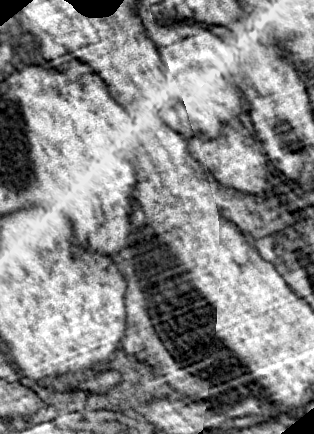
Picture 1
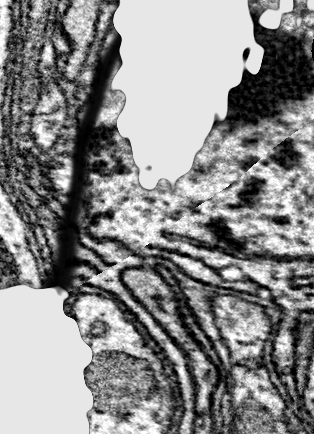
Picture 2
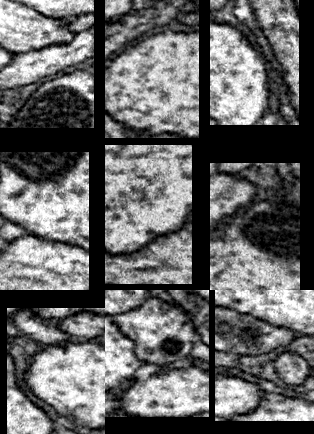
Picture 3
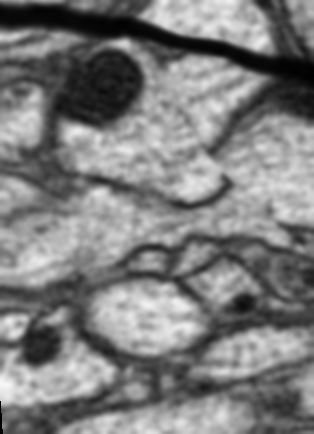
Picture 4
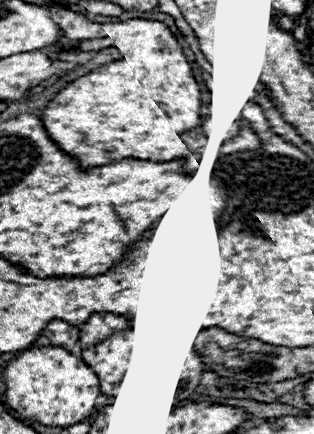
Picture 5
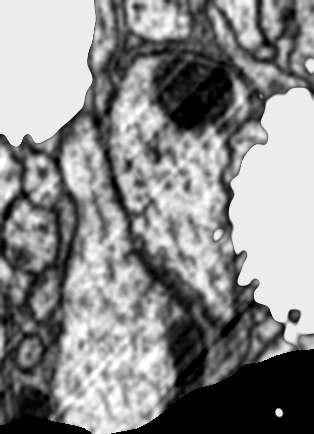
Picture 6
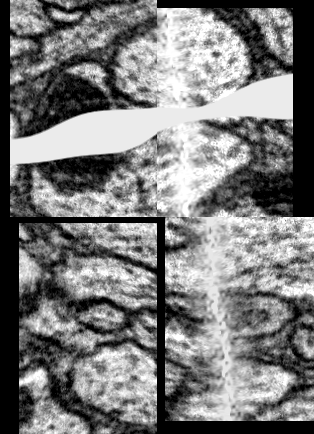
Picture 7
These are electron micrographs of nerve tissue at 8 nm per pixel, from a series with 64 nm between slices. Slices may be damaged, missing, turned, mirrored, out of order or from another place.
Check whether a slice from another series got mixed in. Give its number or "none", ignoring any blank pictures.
2

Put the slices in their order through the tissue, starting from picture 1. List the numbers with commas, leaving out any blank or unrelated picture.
1, 5, 4, 3, 7, 6

